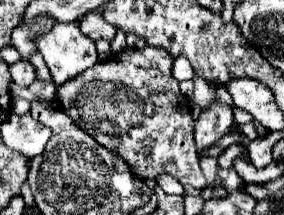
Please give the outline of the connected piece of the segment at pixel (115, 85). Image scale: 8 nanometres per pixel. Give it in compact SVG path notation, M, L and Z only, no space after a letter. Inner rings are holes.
M147 46L145 50L125 48L123 52L109 56L105 62L99 62L93 68L85 70L85 74L65 84L65 88L57 88L57 100L63 112L67 112L81 130L85 130L91 138L95 138L95 142L99 142L107 150L121 156L139 178L157 178L159 174L165 172L175 176L183 186L205 188L207 182L199 168L197 152L193 152L195 120L185 108L187 100L181 94L179 80L173 78L171 68L173 58L165 52L165 48L155 46Z

